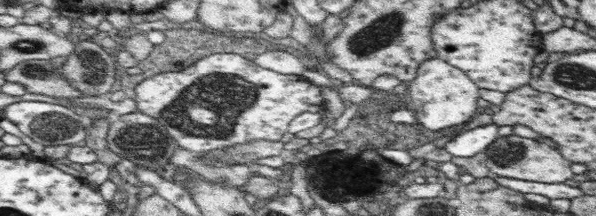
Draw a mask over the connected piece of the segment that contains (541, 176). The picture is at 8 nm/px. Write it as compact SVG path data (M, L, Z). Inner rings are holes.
M514 134L508 135L506 139L510 144L522 146L522 154L520 158L504 166L491 158L491 147L487 151L489 155L486 165L492 175L545 184L566 183L574 176L571 163L563 158L556 146L549 141L536 141Z

